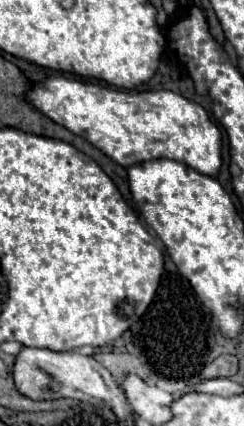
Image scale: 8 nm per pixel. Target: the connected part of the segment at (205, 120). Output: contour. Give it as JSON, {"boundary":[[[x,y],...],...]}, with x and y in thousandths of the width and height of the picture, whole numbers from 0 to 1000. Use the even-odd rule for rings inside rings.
{"boundary":[[[234,176],[143,195],[111,232],[176,270],[332,317],[504,392],[627,373],[701,373],[889,415],[914,387],[898,298],[824,246],[709,214],[488,214]]]}

